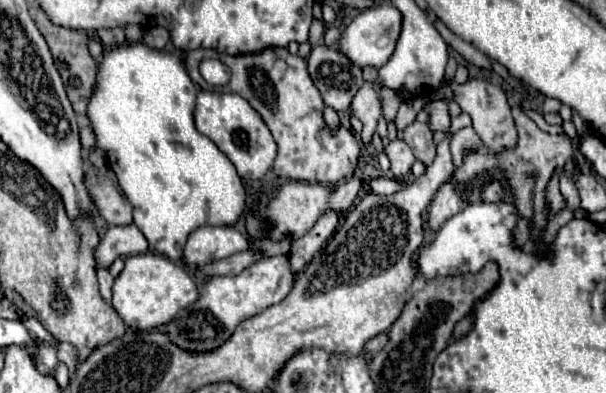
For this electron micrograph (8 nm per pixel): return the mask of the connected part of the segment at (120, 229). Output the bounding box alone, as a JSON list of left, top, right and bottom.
[96,226,148,266]

